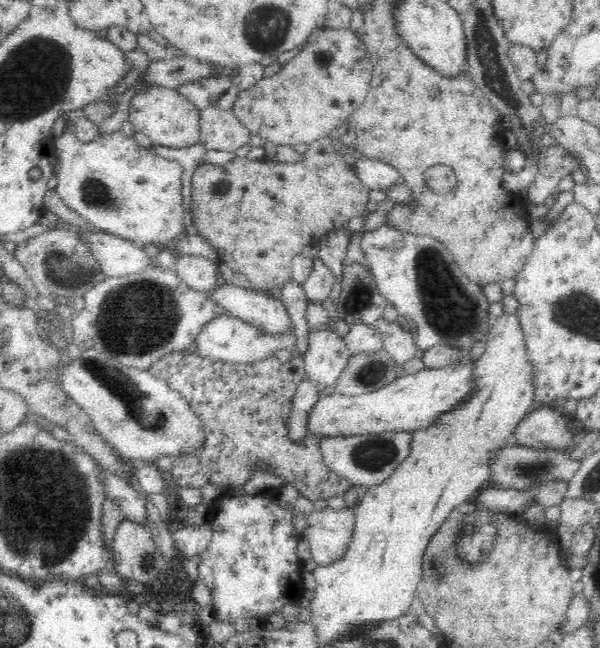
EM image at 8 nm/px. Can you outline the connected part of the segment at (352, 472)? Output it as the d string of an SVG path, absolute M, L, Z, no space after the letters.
M390 431L380 434L324 437L319 442L323 462L337 475L356 487L356 493L386 480L409 455L410 431Z

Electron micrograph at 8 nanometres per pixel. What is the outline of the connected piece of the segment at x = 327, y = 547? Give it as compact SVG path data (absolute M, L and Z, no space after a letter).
M353 504L334 509L325 507L321 510L305 508L304 547L307 547L312 558L323 567L326 567L343 557L348 550L355 527L355 513Z

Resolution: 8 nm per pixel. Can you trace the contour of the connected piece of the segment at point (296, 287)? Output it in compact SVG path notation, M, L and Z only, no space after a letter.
M292 278L282 284L278 298L286 307L290 319L292 319L295 336L298 338L298 349L296 354L302 355L307 349L307 334L309 326L306 320L306 308L310 303L308 293L301 283L297 283Z

